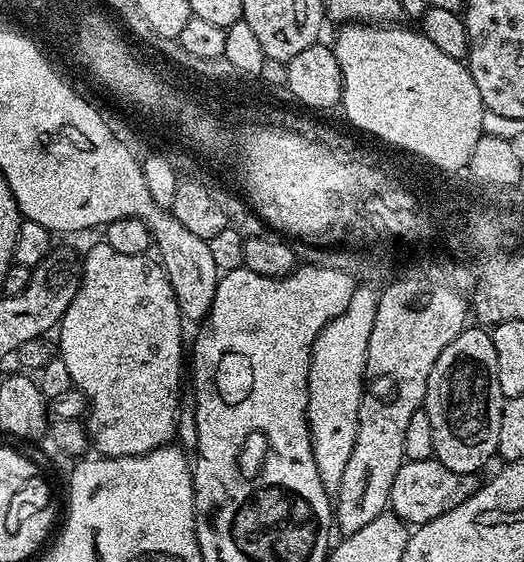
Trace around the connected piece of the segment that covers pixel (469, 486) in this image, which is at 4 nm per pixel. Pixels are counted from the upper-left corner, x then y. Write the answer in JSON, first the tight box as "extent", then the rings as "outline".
{"extent":[388,457,482,528],"outline":[[[434,457],[414,462],[406,460],[399,472],[395,472],[388,509],[410,527],[416,528],[435,520],[435,516],[443,516],[443,512],[451,512],[451,508],[459,508],[459,504],[463,504],[463,500],[472,496],[481,485],[482,479],[477,474],[452,474]]]}

